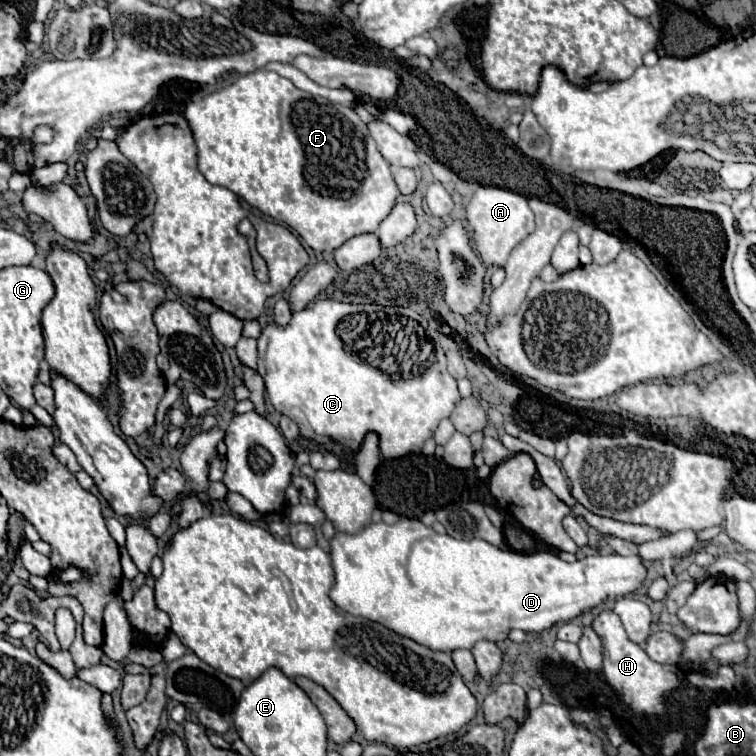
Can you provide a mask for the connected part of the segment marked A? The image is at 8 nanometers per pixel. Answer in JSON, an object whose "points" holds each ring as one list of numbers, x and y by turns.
{"points":[[479,187,467,203,467,227,475,233,477,253,485,265,503,267,511,249,521,243,535,227,533,211,527,205,527,197,501,187]]}

